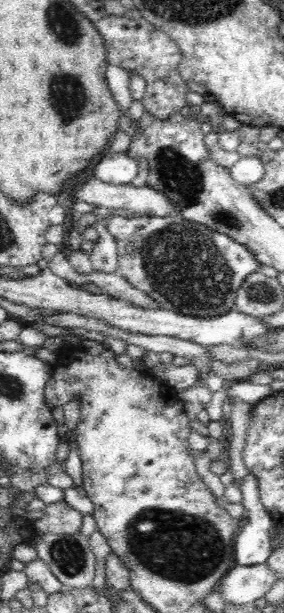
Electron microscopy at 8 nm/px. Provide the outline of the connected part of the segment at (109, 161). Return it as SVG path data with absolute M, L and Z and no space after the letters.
M126 153L107 154L97 161L90 170L91 175L105 183L113 185L127 185L137 175L137 161L126 155Z

